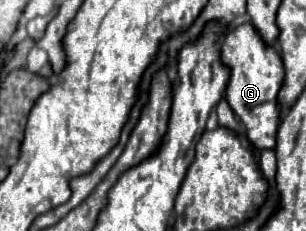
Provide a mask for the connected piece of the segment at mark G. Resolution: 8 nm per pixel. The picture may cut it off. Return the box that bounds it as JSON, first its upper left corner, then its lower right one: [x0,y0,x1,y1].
[220,23,284,151]

